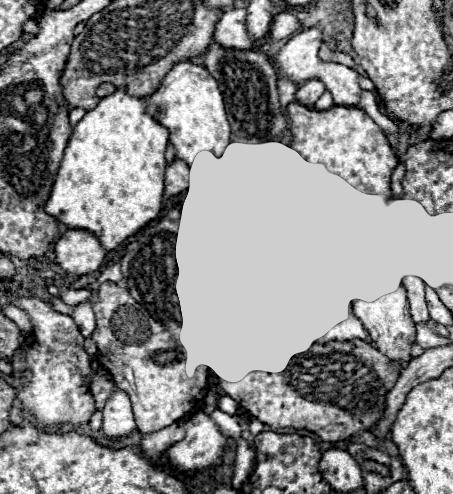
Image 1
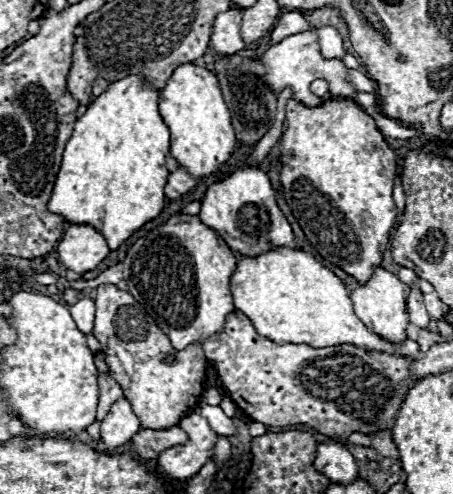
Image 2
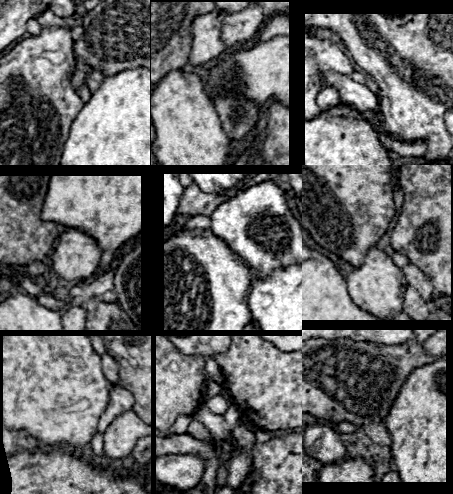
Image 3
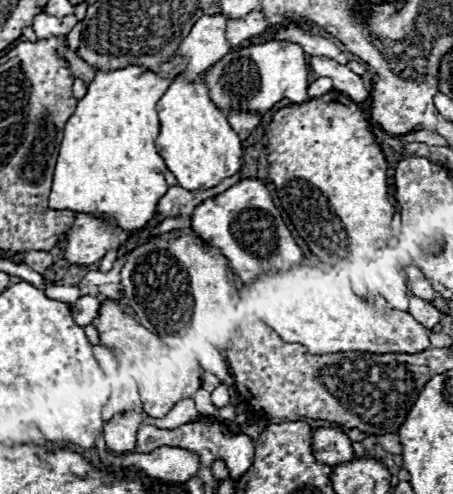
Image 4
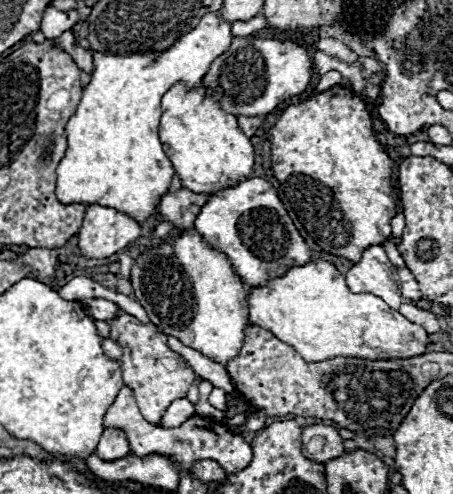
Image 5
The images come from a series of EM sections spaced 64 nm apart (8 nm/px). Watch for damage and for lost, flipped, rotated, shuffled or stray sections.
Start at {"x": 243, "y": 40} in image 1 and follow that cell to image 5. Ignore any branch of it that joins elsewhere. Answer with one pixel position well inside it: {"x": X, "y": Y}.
{"x": 114, "y": 158}

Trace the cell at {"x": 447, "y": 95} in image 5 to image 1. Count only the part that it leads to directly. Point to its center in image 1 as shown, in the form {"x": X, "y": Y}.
{"x": 449, "y": 123}

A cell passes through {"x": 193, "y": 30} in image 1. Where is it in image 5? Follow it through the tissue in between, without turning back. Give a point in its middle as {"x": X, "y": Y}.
{"x": 130, "y": 21}

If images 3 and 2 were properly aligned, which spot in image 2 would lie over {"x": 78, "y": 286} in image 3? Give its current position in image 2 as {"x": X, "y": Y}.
{"x": 88, "y": 275}

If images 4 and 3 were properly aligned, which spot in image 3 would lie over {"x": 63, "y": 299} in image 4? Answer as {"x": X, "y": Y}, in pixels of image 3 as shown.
{"x": 59, "y": 307}

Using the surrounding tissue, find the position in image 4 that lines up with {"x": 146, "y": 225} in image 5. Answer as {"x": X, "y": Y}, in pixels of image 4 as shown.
{"x": 140, "y": 228}

